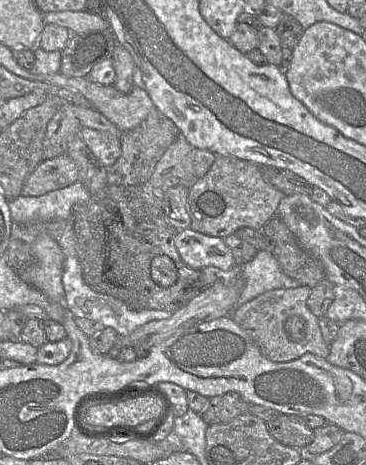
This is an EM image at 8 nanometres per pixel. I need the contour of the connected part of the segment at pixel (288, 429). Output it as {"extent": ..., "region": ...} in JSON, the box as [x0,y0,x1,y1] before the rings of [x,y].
{"extent":[266,413,313,449],"region":[[[280,413],[276,419],[266,423],[269,434],[285,446],[303,449],[313,441],[313,430],[304,422],[300,416]]]}

